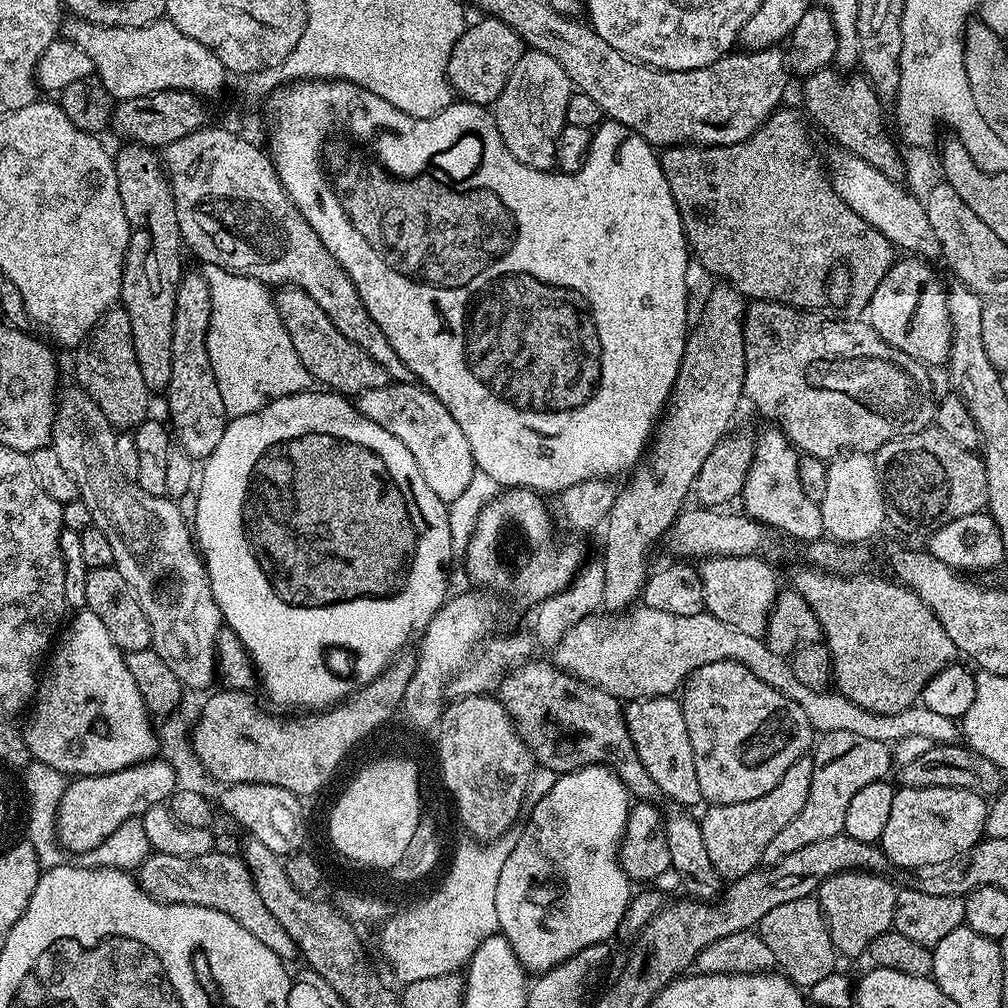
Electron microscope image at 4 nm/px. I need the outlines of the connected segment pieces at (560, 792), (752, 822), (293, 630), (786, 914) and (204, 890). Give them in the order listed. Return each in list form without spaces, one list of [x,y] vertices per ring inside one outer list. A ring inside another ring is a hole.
[[[603,764],[588,765],[576,772],[565,772],[557,775],[554,786],[550,786],[548,793],[541,800],[535,801],[531,808],[532,817],[529,818],[524,833],[520,837],[518,835],[515,837],[510,850],[510,858],[506,858],[506,866],[502,866],[502,874],[498,878],[498,891],[494,897],[494,902],[498,905],[499,935],[508,939],[525,970],[532,974],[539,974],[549,972],[551,968],[557,968],[559,964],[566,962],[574,954],[578,954],[578,950],[586,950],[586,946],[611,941],[610,938],[615,934],[616,927],[618,929],[621,927],[626,907],[626,895],[624,896],[626,877],[620,866],[619,854],[620,842],[624,839],[624,833],[628,831],[630,793],[627,786],[617,778],[616,773],[611,768],[606,768]]]
[[[806,755],[794,766],[782,774],[782,782],[770,790],[762,798],[754,798],[750,802],[734,802],[733,804],[718,804],[709,807],[700,820],[702,832],[708,832],[708,824],[716,828],[712,832],[712,840],[724,840],[724,844],[756,844],[756,848],[766,848],[766,845],[777,836],[784,827],[790,826],[798,814],[802,814],[802,806],[806,806],[806,798],[810,798],[810,780],[814,774],[811,755]]]
[[[331,390],[299,392],[286,398],[270,400],[268,401],[268,405],[262,410],[254,410],[254,414],[231,417],[226,430],[222,434],[222,439],[218,441],[218,446],[214,446],[214,454],[210,454],[207,460],[203,461],[202,471],[198,476],[197,498],[198,512],[194,536],[198,541],[199,551],[204,557],[204,565],[208,567],[210,586],[212,587],[214,598],[220,607],[223,623],[227,627],[232,628],[234,634],[243,642],[244,649],[252,657],[252,663],[255,671],[258,673],[259,683],[261,685],[264,683],[264,692],[280,707],[277,709],[288,710],[284,708],[300,708],[296,710],[323,710],[325,708],[331,708],[332,705],[338,704],[342,700],[348,699],[355,692],[360,692],[370,682],[374,682],[374,678],[382,675],[388,668],[388,665],[407,649],[404,647],[407,646],[408,639],[412,635],[415,637],[417,634],[423,633],[424,627],[430,622],[430,618],[434,618],[436,611],[444,605],[444,601],[450,595],[450,589],[448,589],[448,563],[454,559],[454,553],[452,550],[452,539],[450,538],[448,504],[442,498],[438,498],[438,494],[434,494],[434,490],[430,490],[430,485],[426,483],[426,478],[422,478],[422,470],[418,470],[418,462],[414,462],[414,454],[410,454],[410,450],[406,450],[406,446],[402,446],[402,442],[398,442],[398,438],[394,438],[394,434],[389,434],[387,430],[382,430],[382,426],[378,426],[378,422],[374,422],[361,414],[359,407],[349,397],[342,396],[338,392]]]
[[[815,895],[798,898],[794,902],[782,902],[782,906],[770,910],[770,914],[760,920],[758,931],[762,942],[770,946],[770,954],[774,954],[783,975],[797,988],[810,989],[814,982],[837,971],[838,953],[832,945],[828,923],[824,921],[824,912],[820,909],[820,901]]]
[[[211,851],[194,858],[178,858],[174,854],[152,852],[138,867],[138,879],[141,889],[155,900],[162,900],[166,904],[206,906],[225,912],[234,918],[234,922],[246,926],[246,930],[250,930],[258,942],[270,946],[270,950],[274,950],[274,954],[278,954],[281,960],[291,962],[298,956],[294,938],[284,932],[274,914],[270,914],[262,904],[262,898],[258,898],[258,890],[248,865],[239,855]]]

